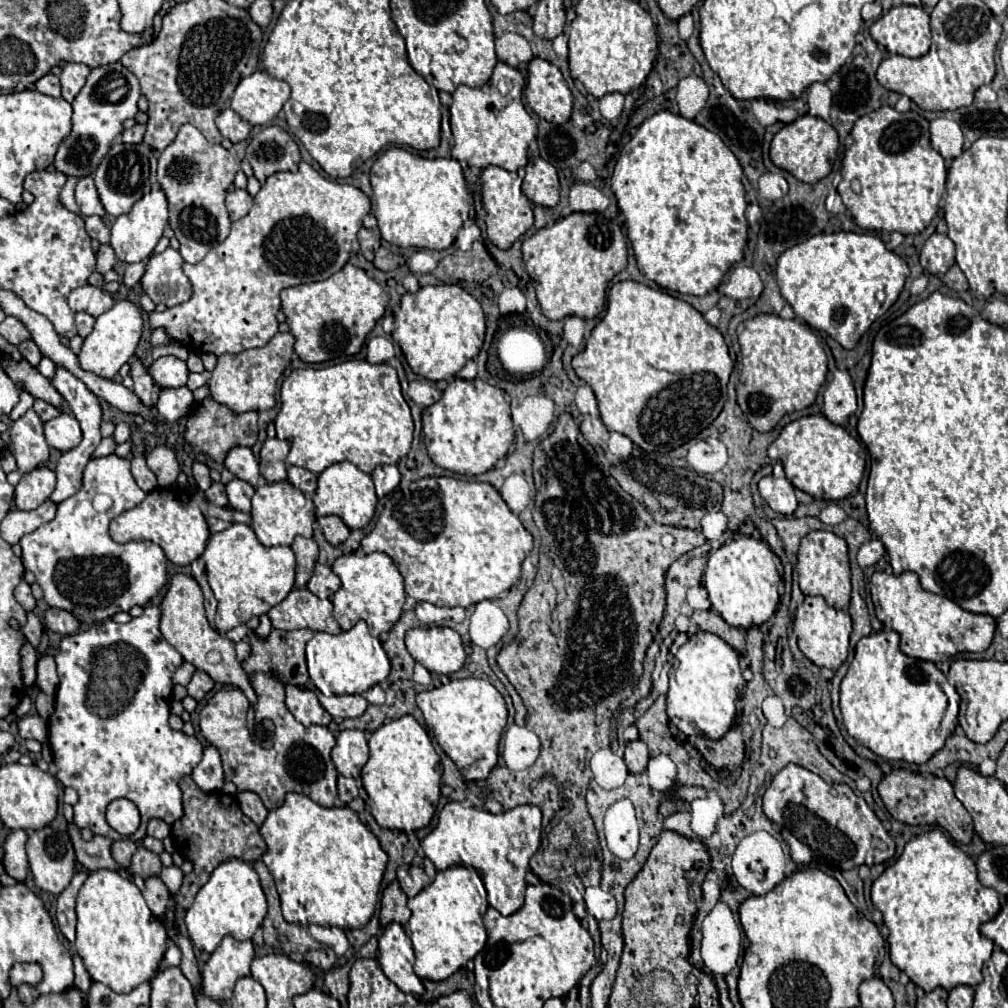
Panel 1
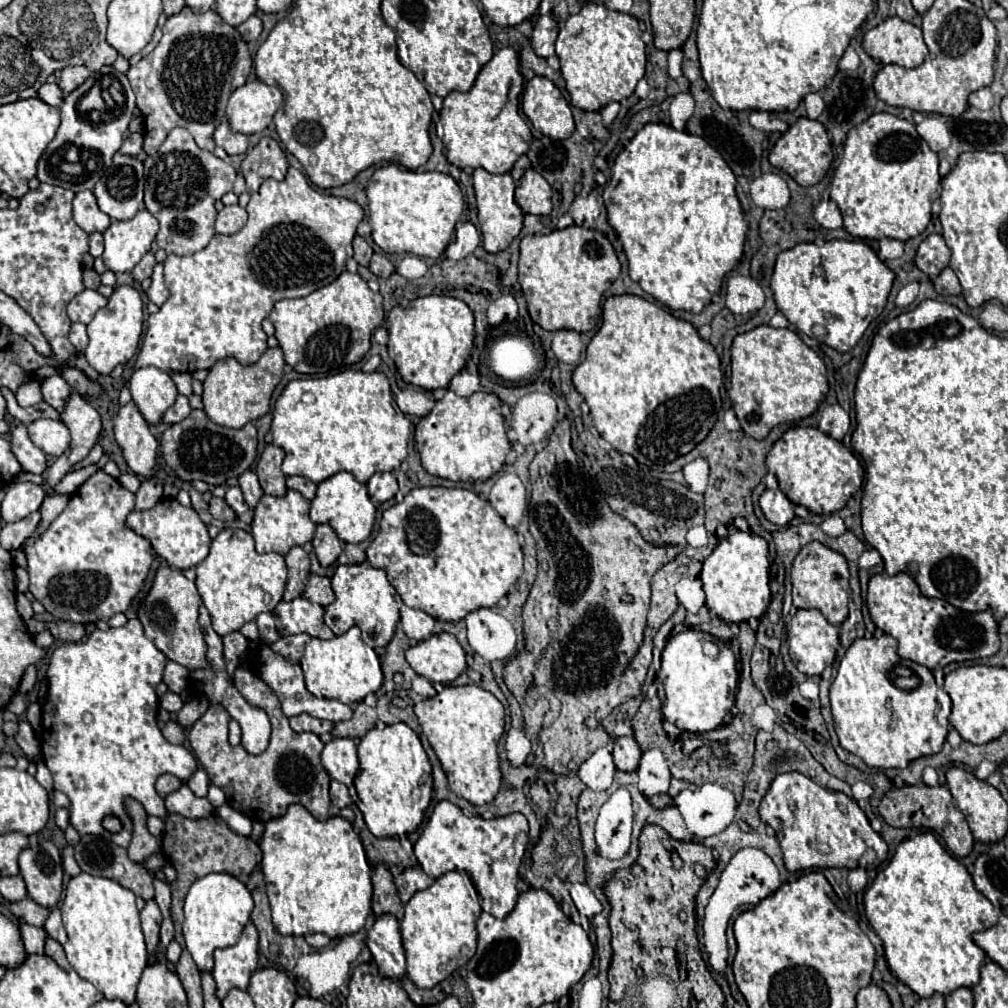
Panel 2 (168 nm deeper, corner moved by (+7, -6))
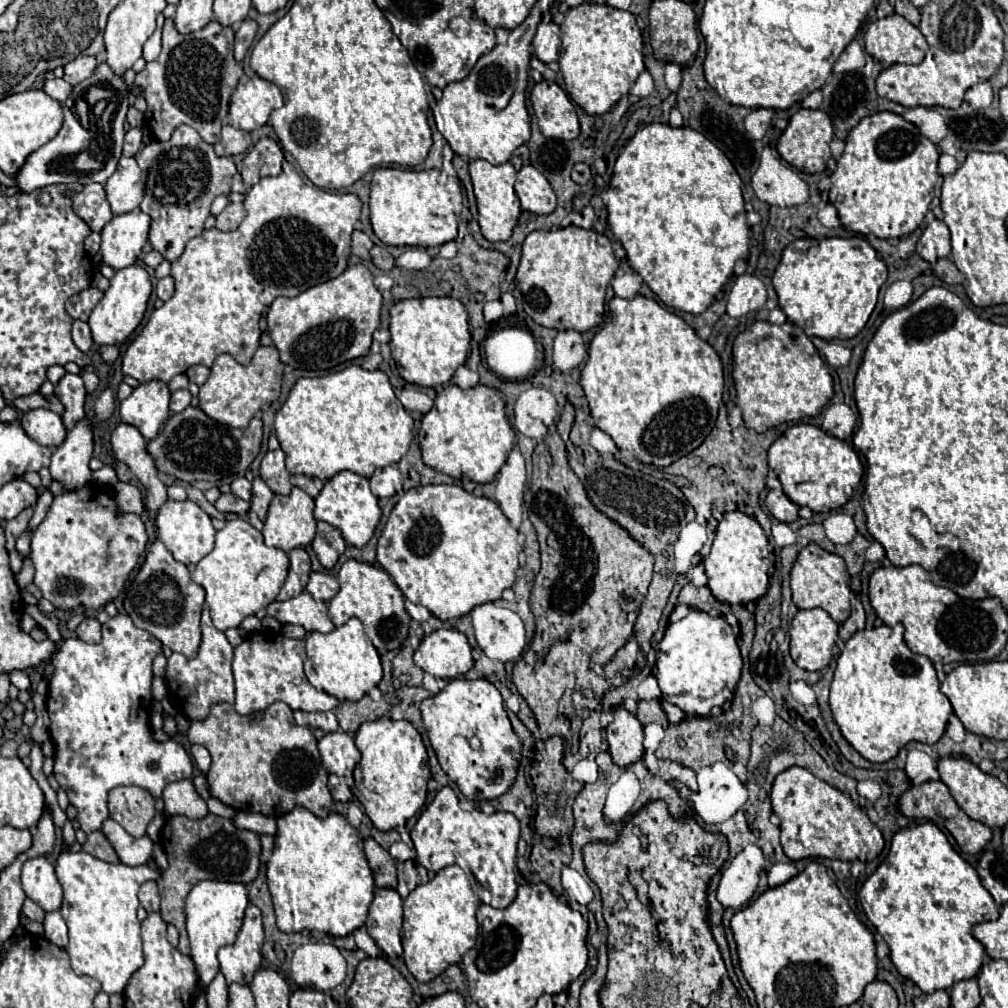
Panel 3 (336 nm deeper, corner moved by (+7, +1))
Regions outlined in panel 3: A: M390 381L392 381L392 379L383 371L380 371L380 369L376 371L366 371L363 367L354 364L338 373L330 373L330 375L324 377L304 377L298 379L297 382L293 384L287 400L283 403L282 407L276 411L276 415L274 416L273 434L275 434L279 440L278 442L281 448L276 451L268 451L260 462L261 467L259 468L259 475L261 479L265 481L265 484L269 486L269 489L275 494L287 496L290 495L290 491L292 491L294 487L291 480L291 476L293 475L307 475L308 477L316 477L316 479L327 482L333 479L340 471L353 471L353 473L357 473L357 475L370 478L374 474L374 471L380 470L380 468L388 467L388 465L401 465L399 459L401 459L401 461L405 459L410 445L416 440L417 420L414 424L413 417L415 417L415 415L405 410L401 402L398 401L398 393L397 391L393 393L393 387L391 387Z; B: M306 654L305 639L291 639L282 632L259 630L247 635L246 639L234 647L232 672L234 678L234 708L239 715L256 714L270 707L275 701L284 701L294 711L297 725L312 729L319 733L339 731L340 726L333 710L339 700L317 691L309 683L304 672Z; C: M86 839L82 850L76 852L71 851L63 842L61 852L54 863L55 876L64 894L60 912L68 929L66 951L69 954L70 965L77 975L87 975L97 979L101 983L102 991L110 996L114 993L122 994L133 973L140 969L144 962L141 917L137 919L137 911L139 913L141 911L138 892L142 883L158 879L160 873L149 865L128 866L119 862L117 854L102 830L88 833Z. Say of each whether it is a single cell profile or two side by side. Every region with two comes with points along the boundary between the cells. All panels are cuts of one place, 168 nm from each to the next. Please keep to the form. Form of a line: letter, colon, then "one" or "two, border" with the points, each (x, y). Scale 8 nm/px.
A: two, border (280, 448), (285, 455), (286, 470), (292, 475)
B: two, border (332, 710), (306, 711), (297, 709), (294, 712)
C: two, border (82, 850), (88, 851), (107, 861), (118, 862)

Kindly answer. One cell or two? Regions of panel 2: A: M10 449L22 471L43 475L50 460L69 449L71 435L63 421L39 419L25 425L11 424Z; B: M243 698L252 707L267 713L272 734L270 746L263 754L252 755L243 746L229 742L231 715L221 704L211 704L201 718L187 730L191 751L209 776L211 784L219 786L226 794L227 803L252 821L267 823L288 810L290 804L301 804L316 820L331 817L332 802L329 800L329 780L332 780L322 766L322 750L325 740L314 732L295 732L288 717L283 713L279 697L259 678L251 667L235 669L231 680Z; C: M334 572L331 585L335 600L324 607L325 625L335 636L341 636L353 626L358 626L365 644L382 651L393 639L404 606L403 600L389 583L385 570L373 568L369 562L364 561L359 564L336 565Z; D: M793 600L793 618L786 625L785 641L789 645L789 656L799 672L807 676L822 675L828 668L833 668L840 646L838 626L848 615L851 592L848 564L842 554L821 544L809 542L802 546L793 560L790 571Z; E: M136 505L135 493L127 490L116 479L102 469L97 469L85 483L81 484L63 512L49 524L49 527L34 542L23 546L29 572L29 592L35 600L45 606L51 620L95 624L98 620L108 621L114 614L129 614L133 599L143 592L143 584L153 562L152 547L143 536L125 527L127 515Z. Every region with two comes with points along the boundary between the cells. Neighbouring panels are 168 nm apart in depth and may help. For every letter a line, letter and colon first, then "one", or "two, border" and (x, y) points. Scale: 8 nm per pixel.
A: two, border (28, 425), (28, 436), (49, 460)
B: one
C: one
D: two, border (794, 610), (796, 608), (818, 609), (837, 627)
E: one

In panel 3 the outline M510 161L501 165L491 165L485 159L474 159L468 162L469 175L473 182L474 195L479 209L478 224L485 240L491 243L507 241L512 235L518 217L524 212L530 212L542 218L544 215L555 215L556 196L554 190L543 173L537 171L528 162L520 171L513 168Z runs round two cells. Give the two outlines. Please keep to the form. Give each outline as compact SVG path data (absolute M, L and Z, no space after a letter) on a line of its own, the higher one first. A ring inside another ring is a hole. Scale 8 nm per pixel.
M474 159L474 161L468 162L469 175L471 175L471 181L473 182L475 199L477 199L476 205L479 209L478 224L480 232L485 240L491 243L507 241L512 235L518 217L523 212L519 198L514 191L518 171L513 167L510 161L501 165L491 165L485 159Z
M528 162L517 172L514 191L524 212L530 212L542 218L555 215L556 196L543 173L537 171Z

